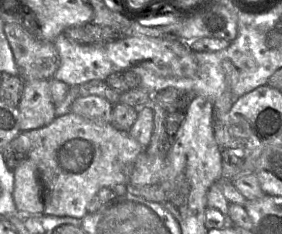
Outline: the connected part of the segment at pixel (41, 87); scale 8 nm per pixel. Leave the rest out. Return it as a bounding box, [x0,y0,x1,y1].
[17,80,57,131]

